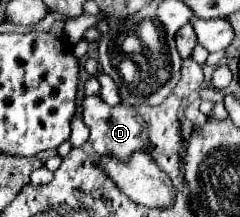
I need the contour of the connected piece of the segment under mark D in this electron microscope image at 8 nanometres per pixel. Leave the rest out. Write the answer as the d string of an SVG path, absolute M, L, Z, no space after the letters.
M87 96L81 106L83 106L83 120L91 130L89 142L99 156L113 154L119 160L127 160L133 152L147 148L147 136L143 134L141 120L133 106L125 106L125 104L109 106L99 96Z

